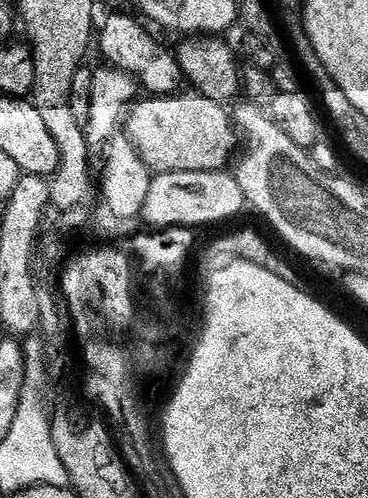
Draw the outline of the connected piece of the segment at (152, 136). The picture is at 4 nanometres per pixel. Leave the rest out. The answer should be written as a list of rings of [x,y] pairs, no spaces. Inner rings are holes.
[[[188,93],[140,99],[130,107],[126,136],[146,168],[156,175],[222,171],[237,146],[237,136],[228,120],[215,115],[216,105],[196,93]]]

